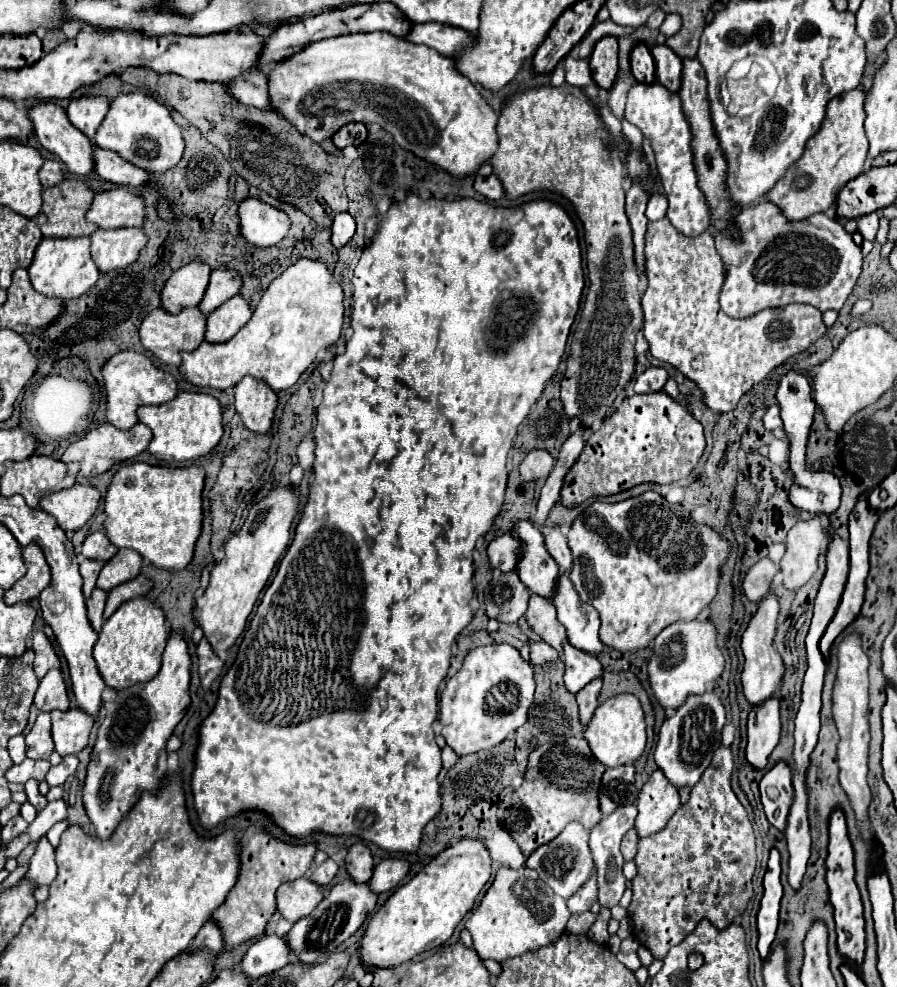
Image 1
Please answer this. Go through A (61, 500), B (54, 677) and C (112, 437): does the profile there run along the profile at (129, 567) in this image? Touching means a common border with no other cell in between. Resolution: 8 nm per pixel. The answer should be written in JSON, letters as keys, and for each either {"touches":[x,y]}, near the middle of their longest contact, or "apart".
{"A":"apart","B":"apart","C":"apart"}

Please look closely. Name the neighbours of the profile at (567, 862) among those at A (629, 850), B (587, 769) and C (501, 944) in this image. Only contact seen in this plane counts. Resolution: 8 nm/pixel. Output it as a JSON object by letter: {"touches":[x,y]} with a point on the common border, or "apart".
{"A":"apart","B":{"touches":[559,834]},"C":{"touches":[546,883]}}

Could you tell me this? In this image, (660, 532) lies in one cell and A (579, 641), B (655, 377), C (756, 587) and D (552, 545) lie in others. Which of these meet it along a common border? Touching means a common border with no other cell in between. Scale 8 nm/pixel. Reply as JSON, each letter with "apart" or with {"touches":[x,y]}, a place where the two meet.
{"A":{"touches":[591,605]},"B":"apart","C":"apart","D":{"touches":[571,554]}}

